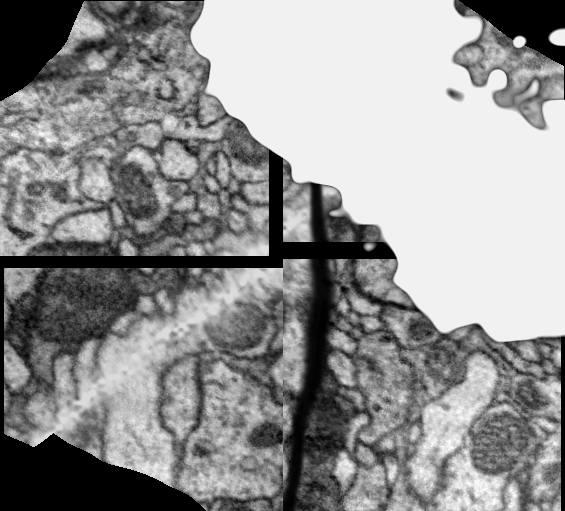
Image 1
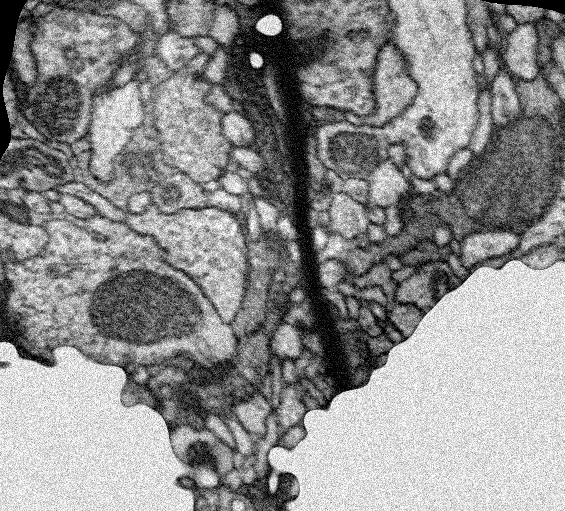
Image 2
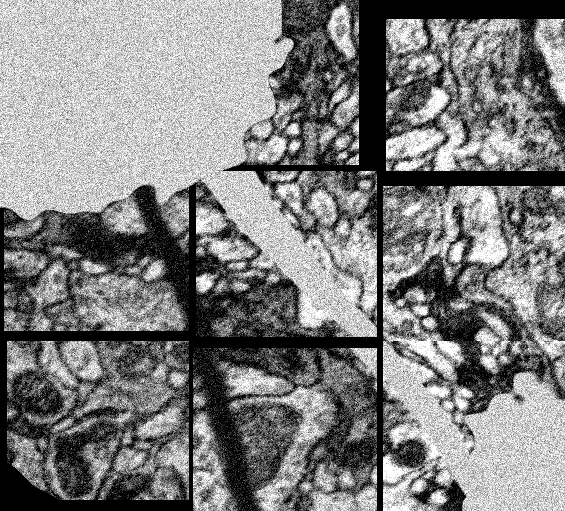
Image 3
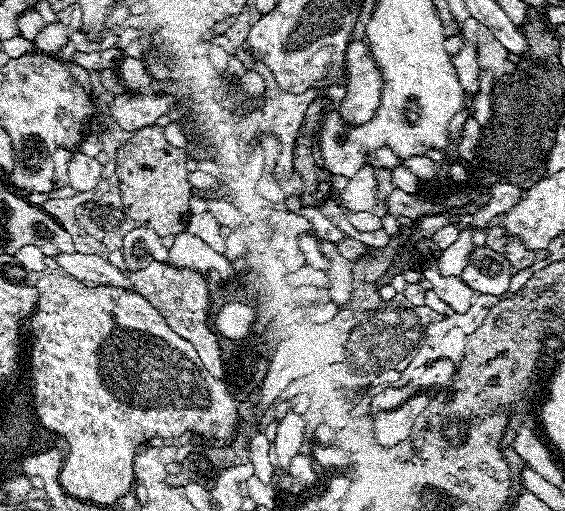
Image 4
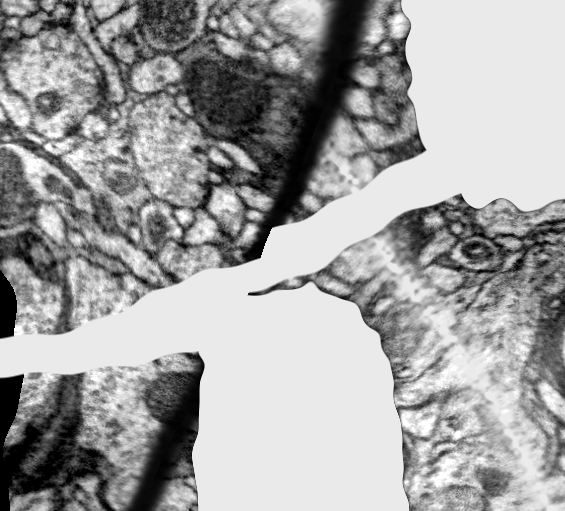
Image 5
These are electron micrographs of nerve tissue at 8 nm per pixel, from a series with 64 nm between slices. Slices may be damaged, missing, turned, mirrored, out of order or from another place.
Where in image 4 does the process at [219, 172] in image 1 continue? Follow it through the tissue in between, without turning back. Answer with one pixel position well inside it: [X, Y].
[415, 294]

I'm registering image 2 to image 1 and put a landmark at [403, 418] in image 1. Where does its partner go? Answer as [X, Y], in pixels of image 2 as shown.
[163, 94]

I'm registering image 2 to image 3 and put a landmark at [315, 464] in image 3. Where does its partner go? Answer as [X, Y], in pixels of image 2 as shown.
[166, 374]

